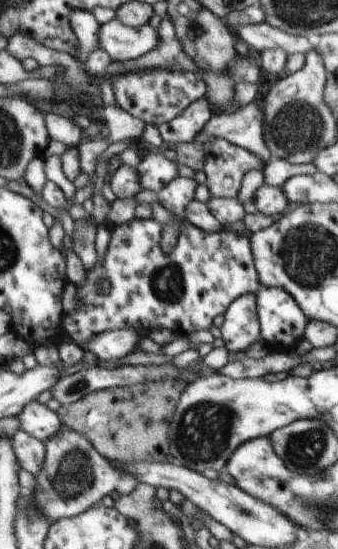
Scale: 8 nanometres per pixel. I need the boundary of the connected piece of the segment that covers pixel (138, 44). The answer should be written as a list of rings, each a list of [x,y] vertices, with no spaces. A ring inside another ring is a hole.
[[[117,18],[102,25],[100,37],[113,62],[134,61],[160,47],[160,33],[152,25],[136,27]]]

